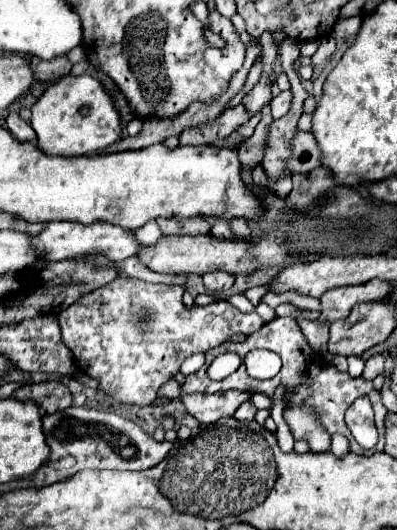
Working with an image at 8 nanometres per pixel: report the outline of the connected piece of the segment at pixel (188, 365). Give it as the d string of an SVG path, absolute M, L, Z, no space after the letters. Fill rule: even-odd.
M196 353L196 355L192 355L192 357L188 357L188 359L184 361L184 365L180 367L180 373L190 375L190 373L194 373L196 369L200 369L202 363L204 363L204 353Z

